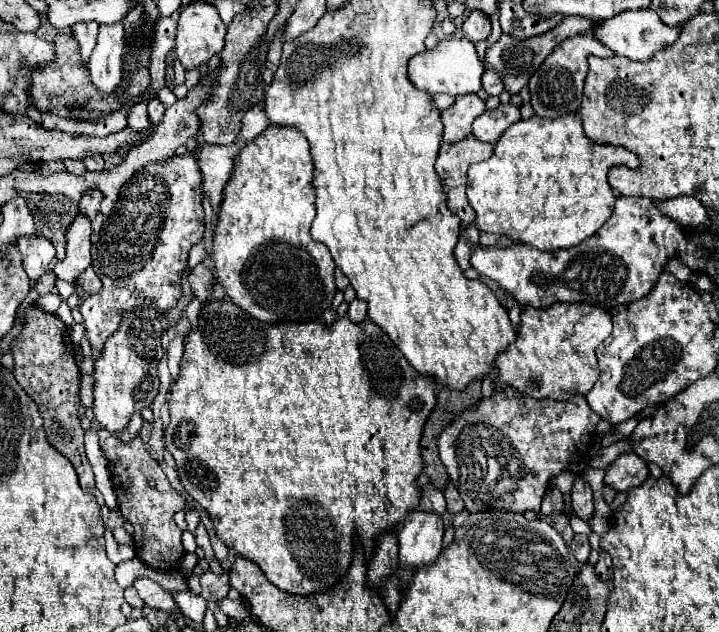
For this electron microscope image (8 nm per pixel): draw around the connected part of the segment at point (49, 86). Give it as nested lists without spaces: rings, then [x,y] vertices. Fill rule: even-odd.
[[[58,33],[58,41],[54,41],[54,47],[56,47],[56,59],[52,63],[48,63],[48,67],[44,67],[44,71],[36,71],[36,75],[32,75],[34,89],[36,89],[34,105],[40,111],[50,111],[50,113],[56,113],[66,119],[82,119],[82,121],[98,119],[106,113],[120,109],[128,99],[136,99],[150,83],[148,69],[138,69],[138,71],[134,71],[130,89],[122,99],[116,99],[114,93],[100,95],[90,81],[88,69],[84,69],[84,63],[80,61],[80,51],[78,51],[76,39],[72,35]]]

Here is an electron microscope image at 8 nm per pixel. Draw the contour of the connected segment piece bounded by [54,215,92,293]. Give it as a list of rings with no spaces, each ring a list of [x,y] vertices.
[[[78,215],[66,233],[66,243],[68,243],[66,245],[66,259],[56,263],[56,267],[54,267],[56,277],[74,285],[78,293],[80,293],[80,287],[76,285],[76,279],[86,267],[92,265],[90,235],[92,235],[90,219]]]

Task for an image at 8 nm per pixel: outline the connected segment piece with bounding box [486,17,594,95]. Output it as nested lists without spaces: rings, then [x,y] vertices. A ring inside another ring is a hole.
[[[564,17],[564,21],[554,27],[552,31],[538,35],[538,37],[530,37],[530,39],[516,39],[512,35],[502,35],[496,43],[492,43],[486,51],[486,65],[490,69],[494,69],[502,83],[504,83],[504,91],[508,91],[510,95],[516,95],[522,87],[528,85],[528,79],[532,77],[532,73],[540,67],[540,63],[554,51],[556,45],[560,45],[564,39],[576,35],[576,33],[588,33],[594,27],[592,19],[584,19],[584,17]]]

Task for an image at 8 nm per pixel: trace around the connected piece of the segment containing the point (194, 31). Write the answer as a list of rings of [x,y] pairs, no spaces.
[[[194,1],[180,13],[176,43],[170,51],[170,57],[178,59],[186,69],[198,69],[202,63],[208,63],[216,53],[222,51],[224,35],[226,35],[226,27],[224,27],[216,7],[206,1]]]

